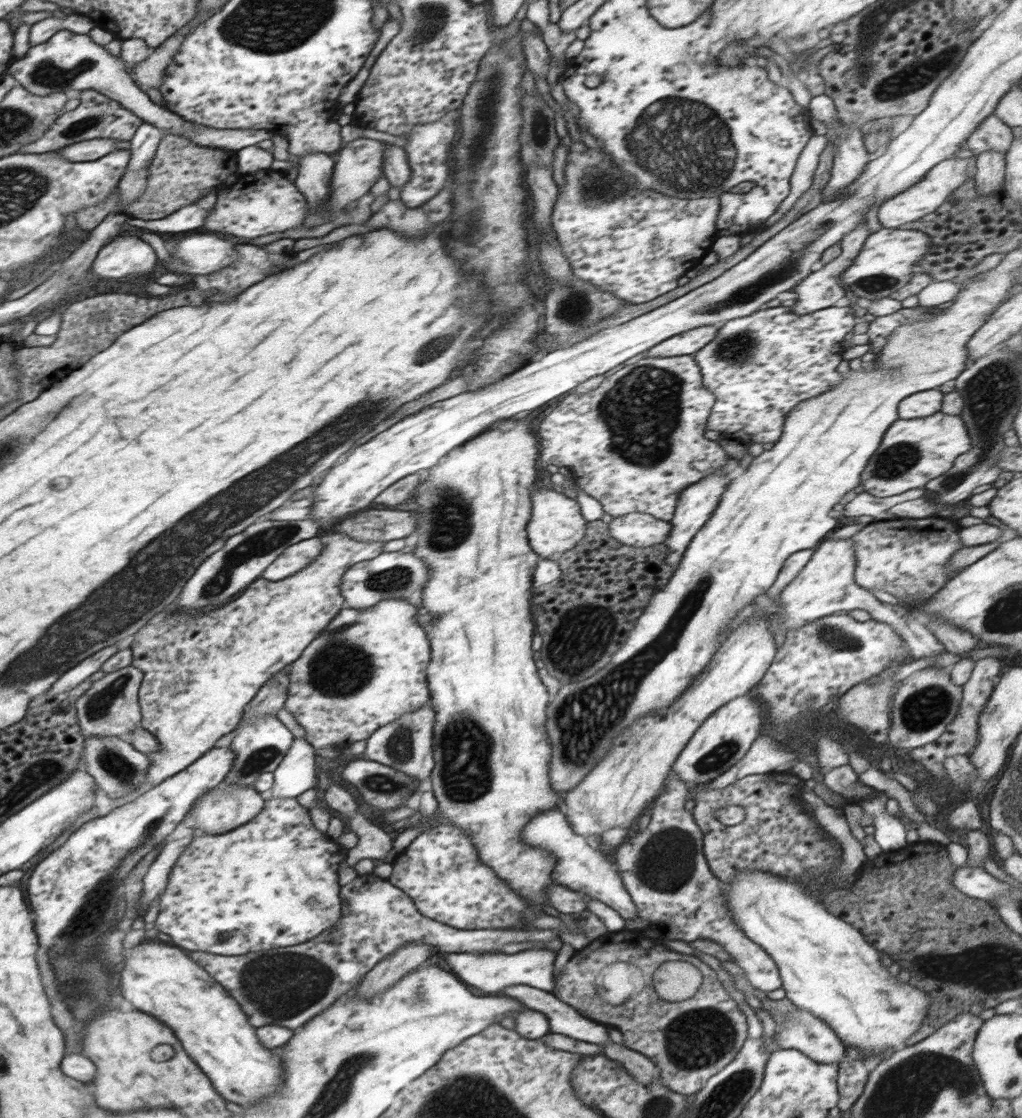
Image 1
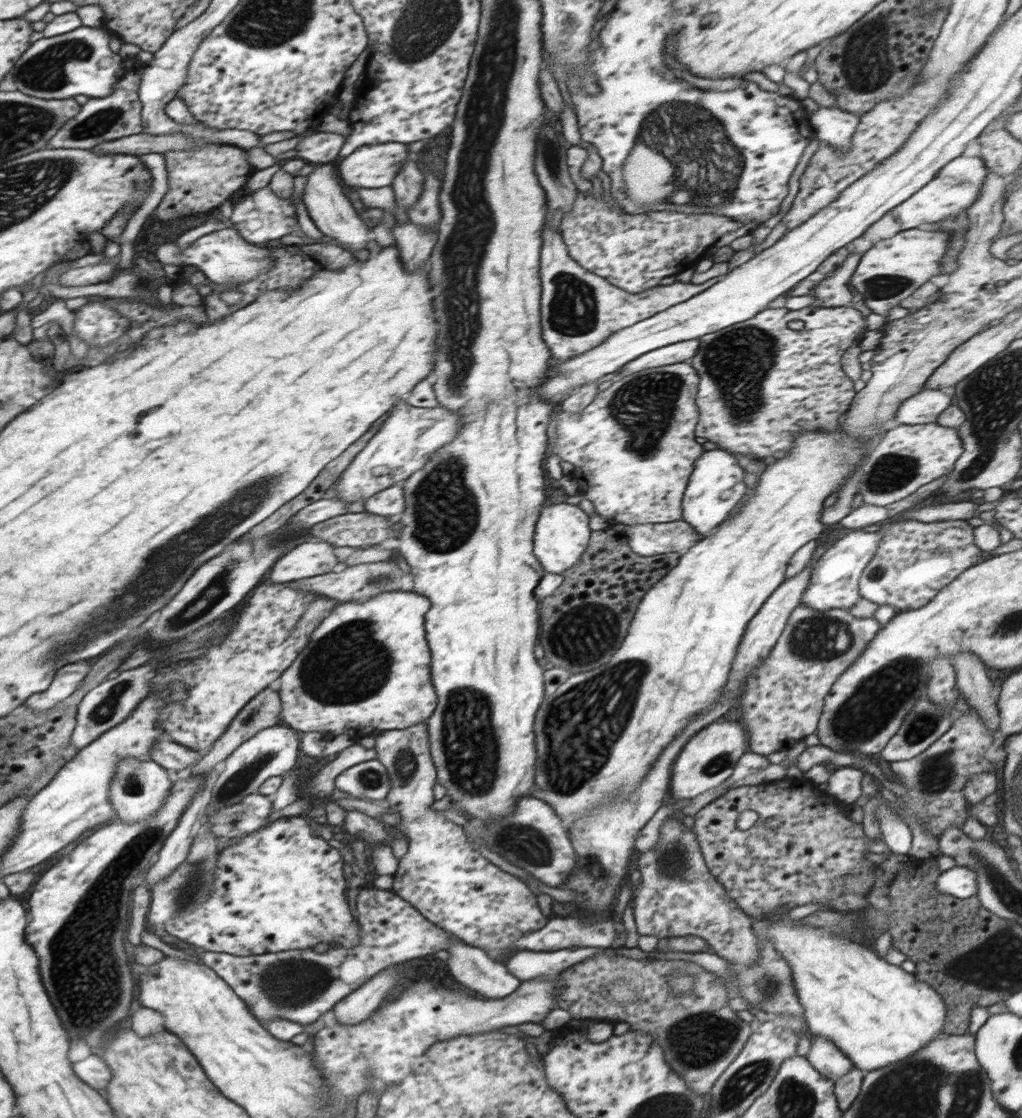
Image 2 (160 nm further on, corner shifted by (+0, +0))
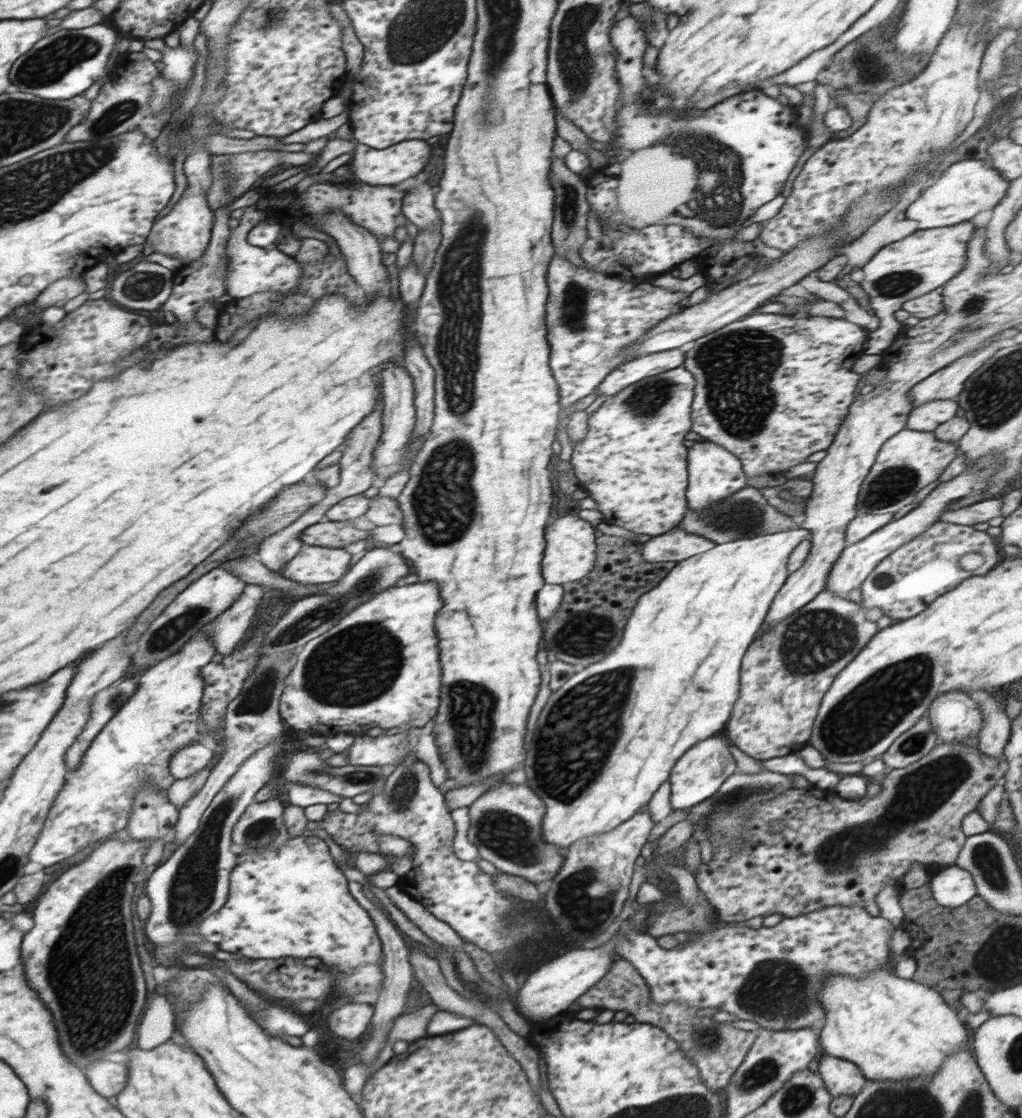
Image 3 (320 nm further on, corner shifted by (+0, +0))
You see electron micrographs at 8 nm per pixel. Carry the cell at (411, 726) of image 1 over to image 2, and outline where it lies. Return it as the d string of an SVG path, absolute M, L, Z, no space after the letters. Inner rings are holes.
M426 721L402 730L381 731L379 734L376 734L375 737L375 751L377 752L376 759L386 767L390 783L392 783L392 786L390 786L390 792L388 792L388 796L386 796L386 801L390 803L388 804L390 812L400 814L400 823L395 825L392 830L395 831L396 834L405 837L408 841L408 852L399 860L398 870L393 875L392 890L396 892L398 896L401 896L404 900L407 900L412 904L413 907L420 912L420 915L424 916L428 921L443 928L454 937L463 940L467 945L484 949L488 954L490 954L490 958L494 958L495 961L498 961L498 958L502 958L504 950L508 950L508 946L515 942L515 940L544 928L544 925L547 924L546 918L548 917L544 916L544 914L540 912L538 899L533 890L517 876L505 872L500 869L500 867L490 863L490 861L482 857L480 851L472 850L468 840L466 839L466 834L464 833L463 821L459 821L455 816L453 816L453 814L438 812L432 808L432 804L434 804L433 789L435 784L437 784L437 770L434 766L429 749L429 734L427 733Z

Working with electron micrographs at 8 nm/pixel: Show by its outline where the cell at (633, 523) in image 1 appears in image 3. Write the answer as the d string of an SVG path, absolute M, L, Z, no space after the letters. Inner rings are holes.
M675 527L660 536L652 536L650 541L640 544L640 547L646 562L682 562L714 548L715 545L707 538Z

